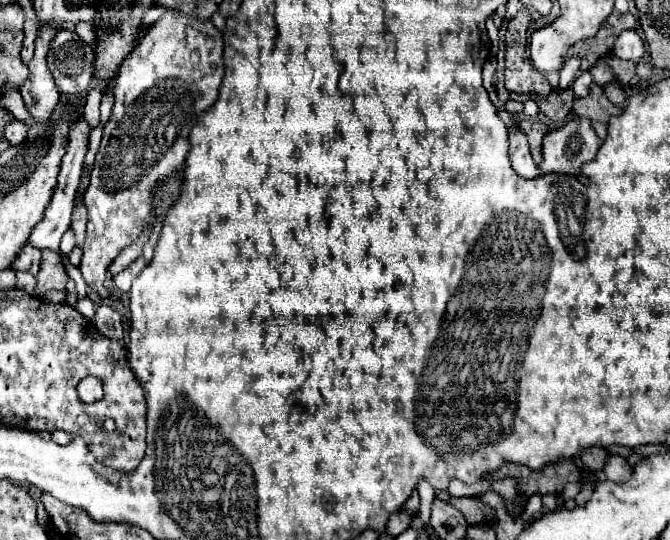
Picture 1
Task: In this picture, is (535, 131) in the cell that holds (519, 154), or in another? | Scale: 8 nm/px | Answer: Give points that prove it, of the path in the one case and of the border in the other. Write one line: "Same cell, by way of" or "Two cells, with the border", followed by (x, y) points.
Two cells, with the border (518, 127), (520, 127), (520, 130), (525, 134), (525, 137), (528, 137), (530, 154), (532, 155), (532, 158), (534, 159), (534, 162), (537, 165)

